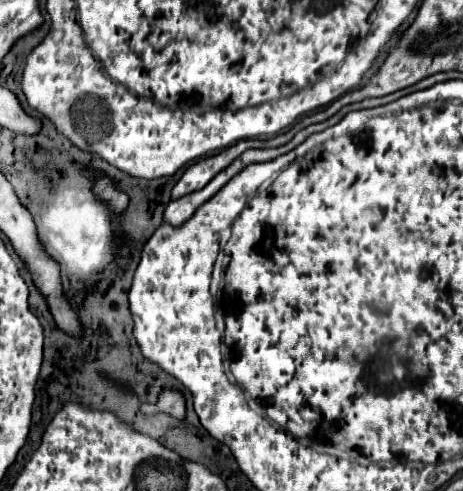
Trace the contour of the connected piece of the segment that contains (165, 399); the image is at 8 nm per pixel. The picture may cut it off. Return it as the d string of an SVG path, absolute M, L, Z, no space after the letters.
M162 387L158 401L156 401L156 409L160 413L168 413L178 421L186 419L186 399L178 389L172 387Z

